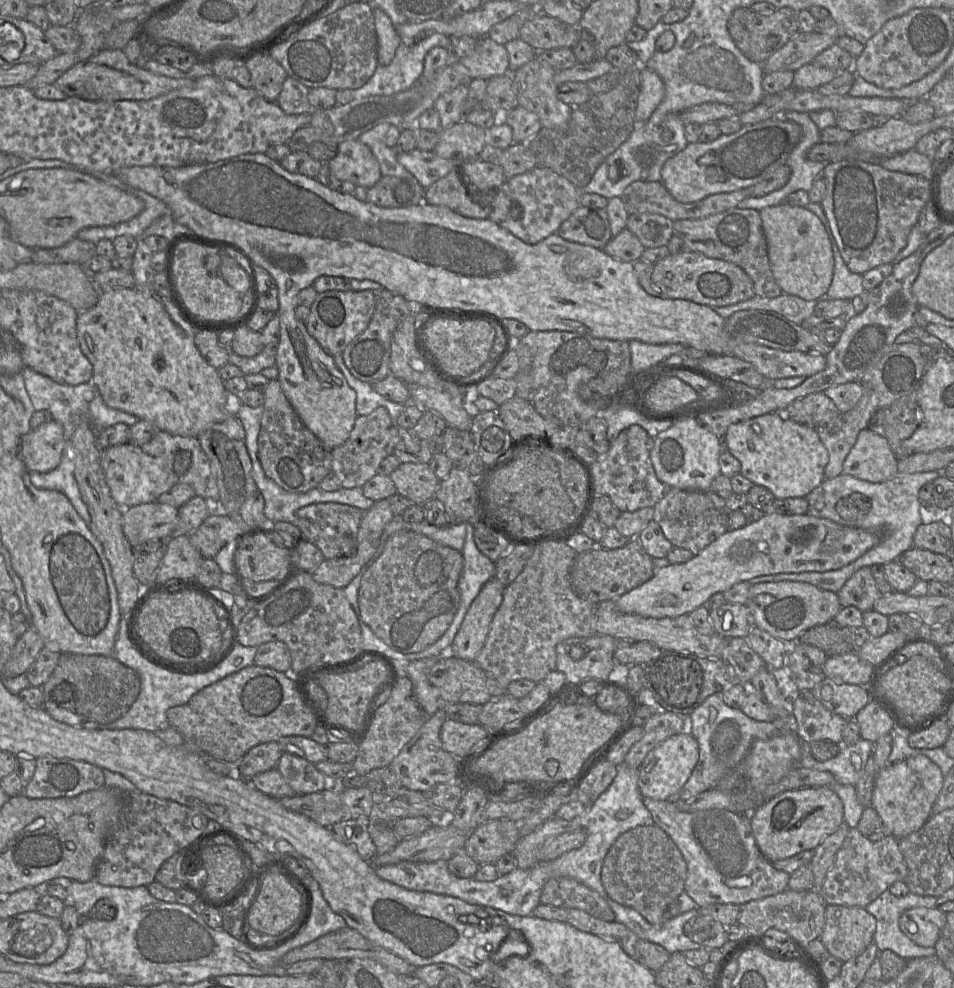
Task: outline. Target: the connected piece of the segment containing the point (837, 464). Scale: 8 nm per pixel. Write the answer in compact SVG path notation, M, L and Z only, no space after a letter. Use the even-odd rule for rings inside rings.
M863 386L863 394L854 408L839 413L835 419L815 426L829 454L824 478L832 479L843 473L843 463L854 446L859 432L868 428L870 419L878 410L878 395Z

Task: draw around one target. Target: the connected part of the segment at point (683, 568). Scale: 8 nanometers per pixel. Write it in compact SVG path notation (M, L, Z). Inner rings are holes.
M769 514L749 522L742 528L727 531L689 561L656 569L652 578L615 600L622 613L650 618L678 617L690 614L714 594L724 593L742 581L779 573L826 572L842 568L866 553L878 543L878 537L860 528L837 524L829 519L808 514Z

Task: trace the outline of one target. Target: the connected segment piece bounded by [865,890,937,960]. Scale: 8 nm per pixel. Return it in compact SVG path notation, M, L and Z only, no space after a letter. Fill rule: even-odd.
M889 890L865 907L876 919L874 943L878 950L891 950L905 960L936 955L934 947L922 947L909 939L899 927L901 914L910 908L936 908L937 898L908 893L897 897Z

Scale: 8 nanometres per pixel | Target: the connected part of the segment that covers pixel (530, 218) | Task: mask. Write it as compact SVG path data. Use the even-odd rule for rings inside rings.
M549 168L534 169L506 179L494 197L490 199L491 212L488 219L507 229L526 244L536 244L556 233L560 225L580 206L581 190L565 177Z

